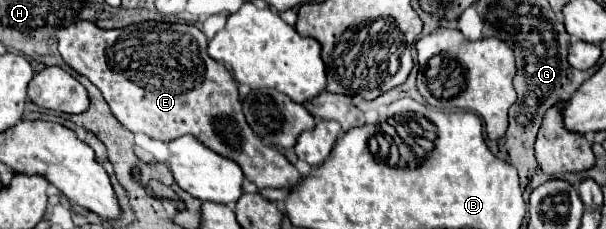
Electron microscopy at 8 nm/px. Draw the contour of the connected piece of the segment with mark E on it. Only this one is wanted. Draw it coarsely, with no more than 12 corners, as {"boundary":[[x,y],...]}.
{"boundary":[[191,24],[57,30],[129,132],[191,134],[263,188],[303,174],[249,128]]}

